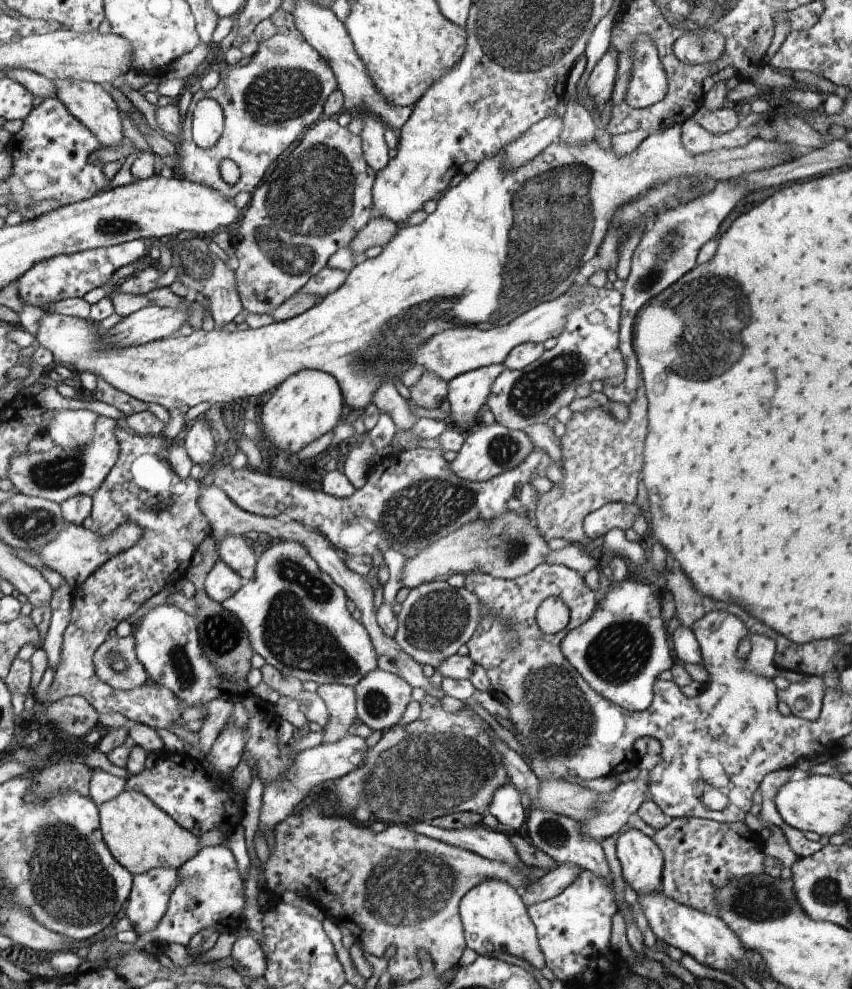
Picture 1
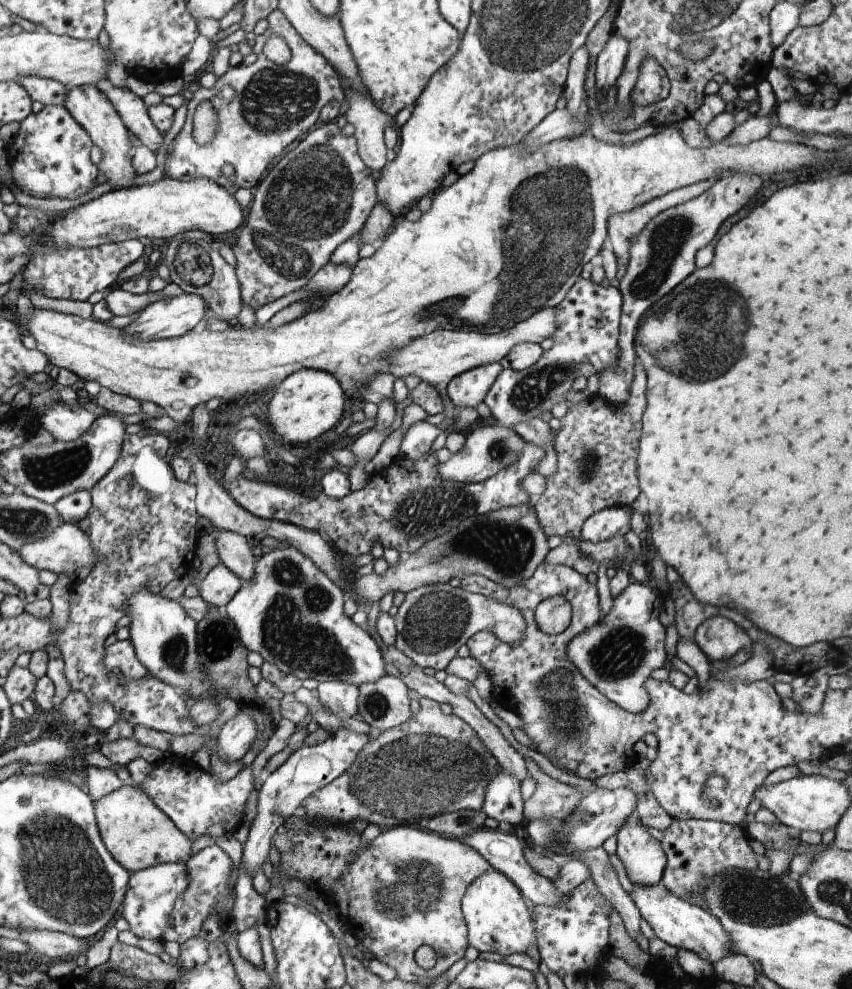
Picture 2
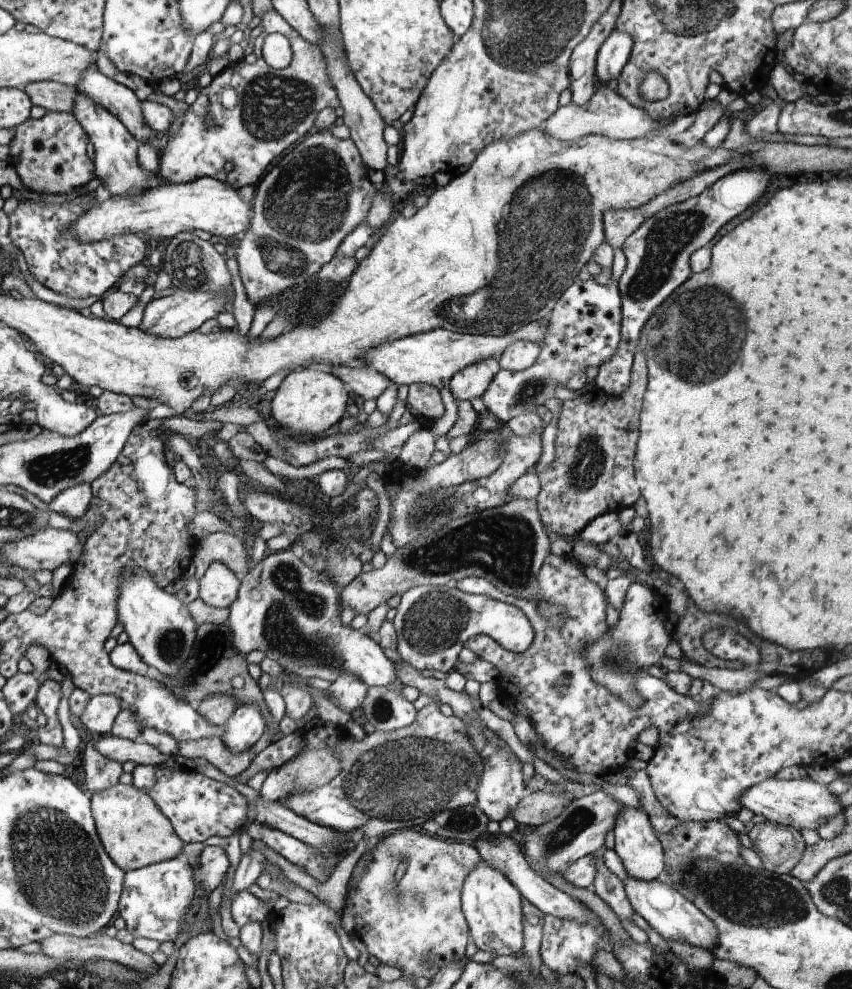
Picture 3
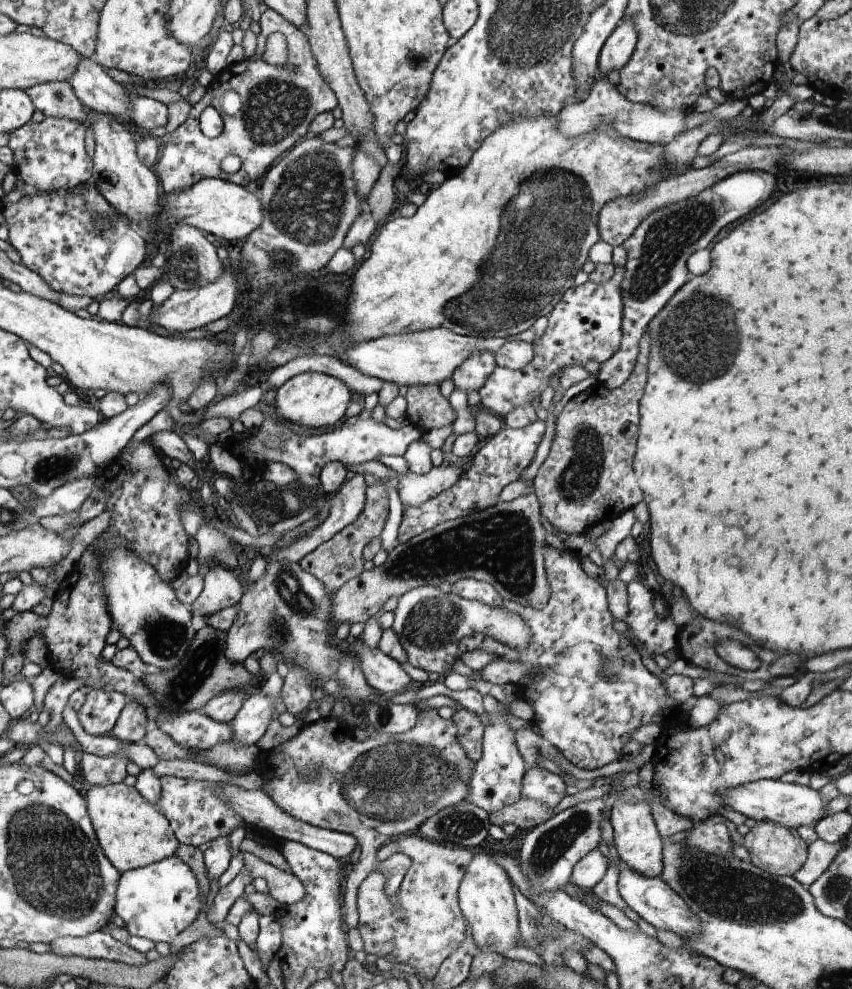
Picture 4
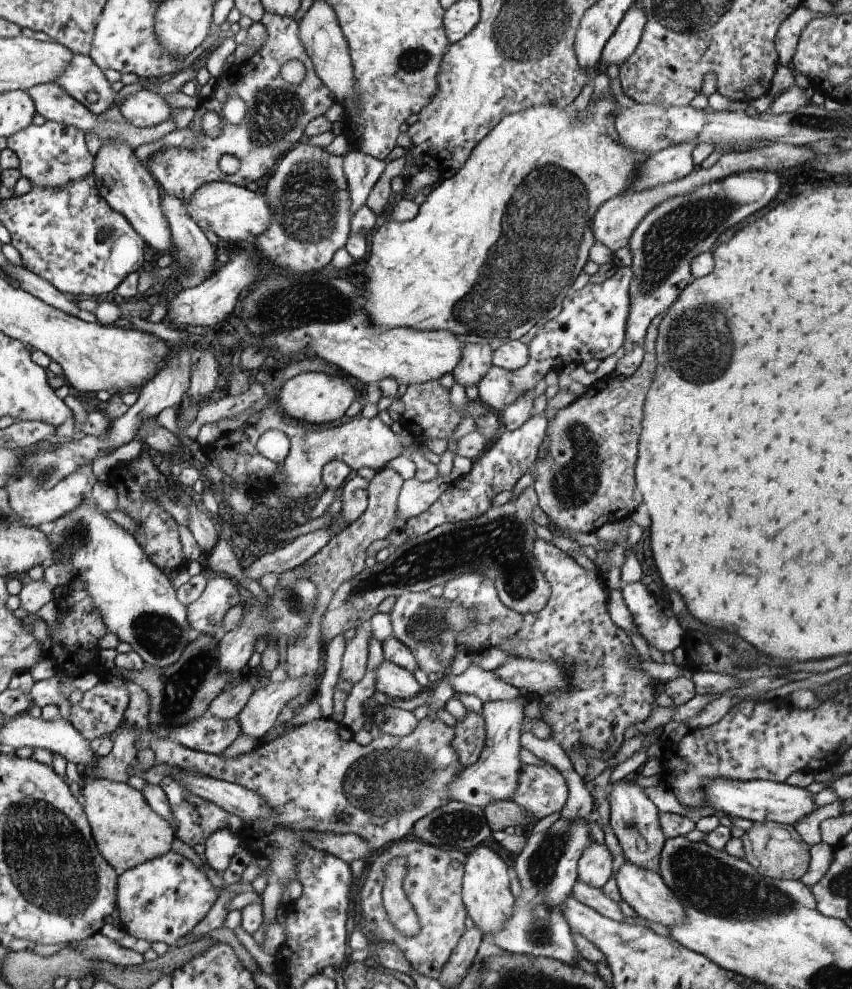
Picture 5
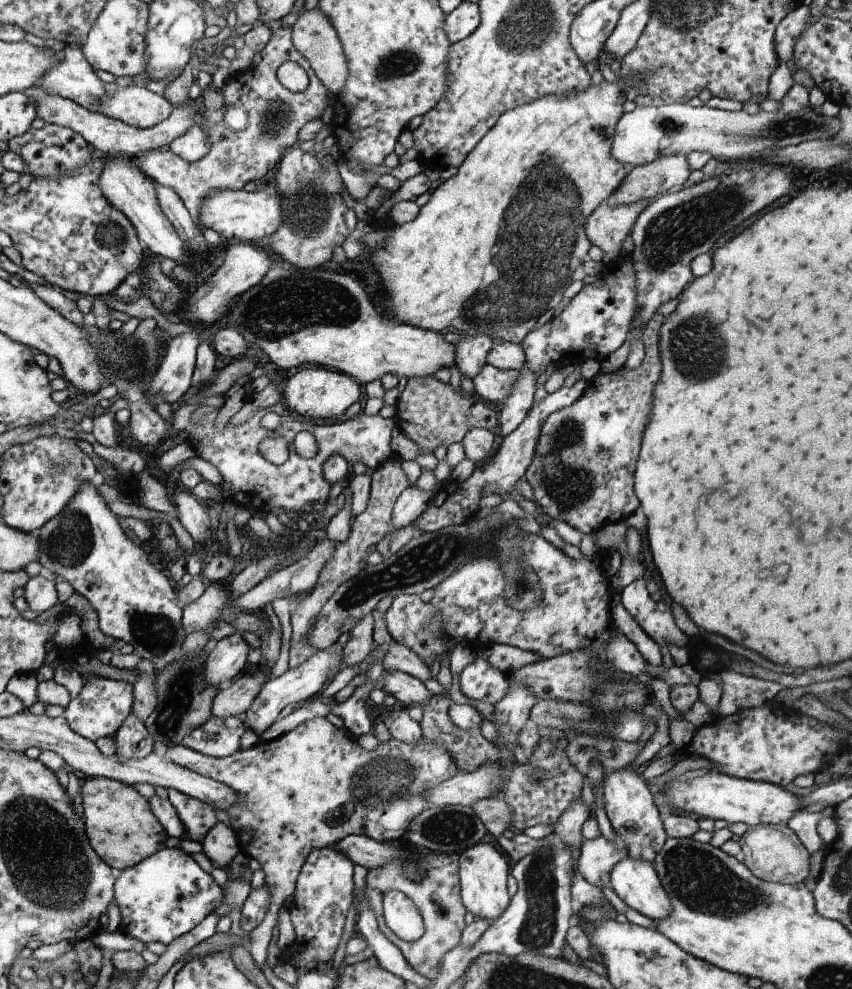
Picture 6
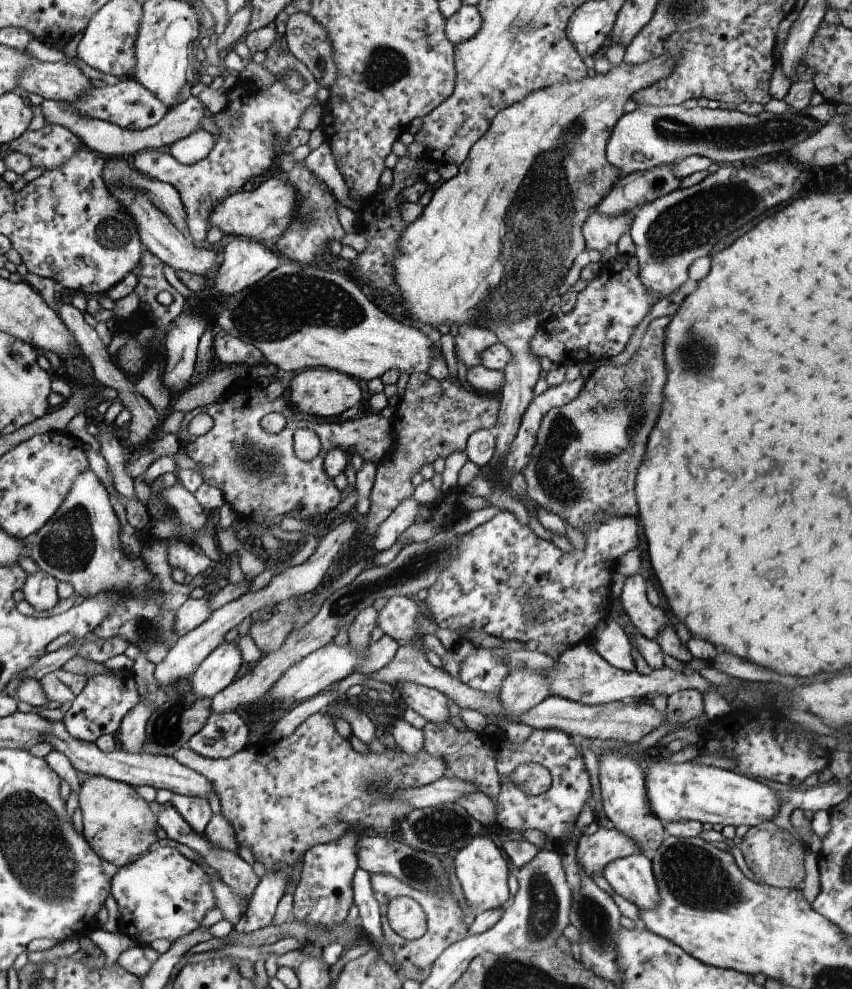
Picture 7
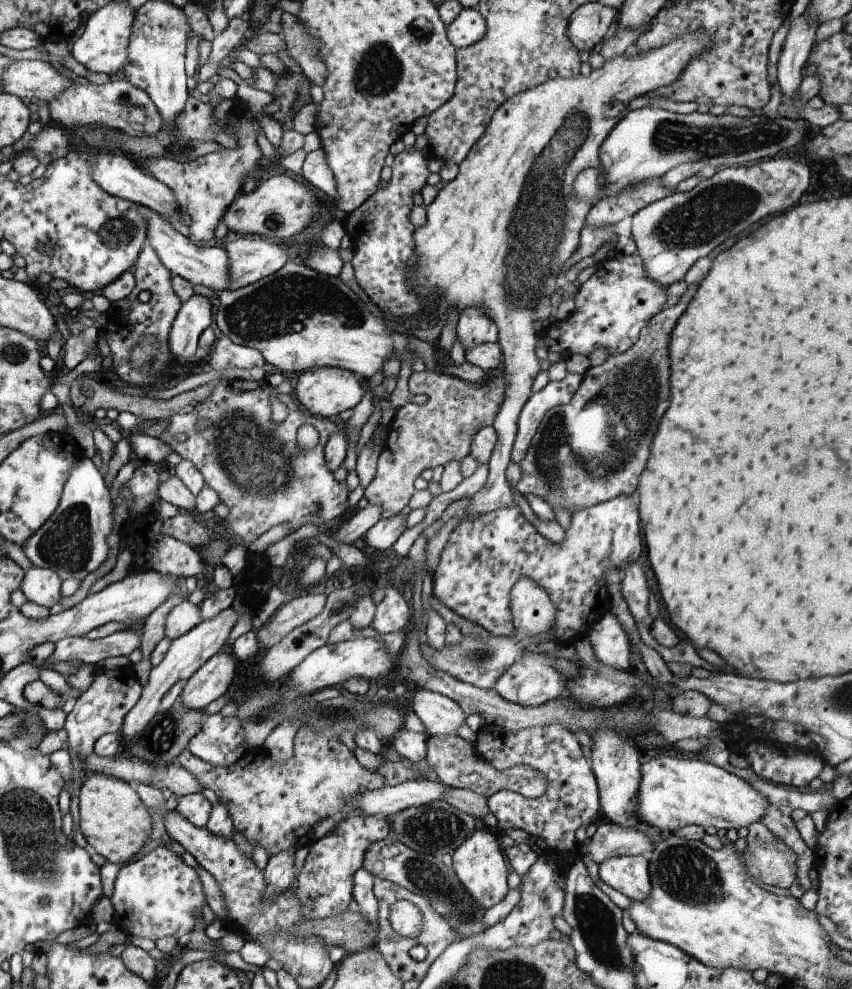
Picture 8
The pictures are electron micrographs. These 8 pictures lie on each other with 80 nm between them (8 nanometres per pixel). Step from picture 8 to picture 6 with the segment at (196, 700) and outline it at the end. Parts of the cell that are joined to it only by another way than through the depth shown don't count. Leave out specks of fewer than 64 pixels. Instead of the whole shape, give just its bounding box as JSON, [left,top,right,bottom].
[202,631,250,688]

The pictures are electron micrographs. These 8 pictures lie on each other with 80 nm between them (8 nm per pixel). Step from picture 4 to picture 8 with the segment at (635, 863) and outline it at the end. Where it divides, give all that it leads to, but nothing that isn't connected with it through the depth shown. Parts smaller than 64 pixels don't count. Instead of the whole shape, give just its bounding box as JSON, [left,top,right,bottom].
[590,729,665,844]

